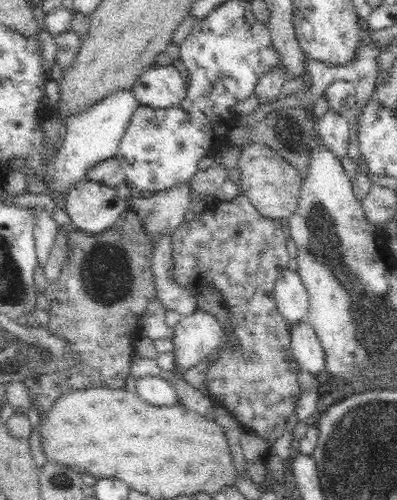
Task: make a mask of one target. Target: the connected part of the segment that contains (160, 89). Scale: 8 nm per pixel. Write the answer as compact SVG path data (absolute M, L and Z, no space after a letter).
M150 65L134 83L134 98L138 106L152 109L174 107L186 98L185 80L171 65Z

